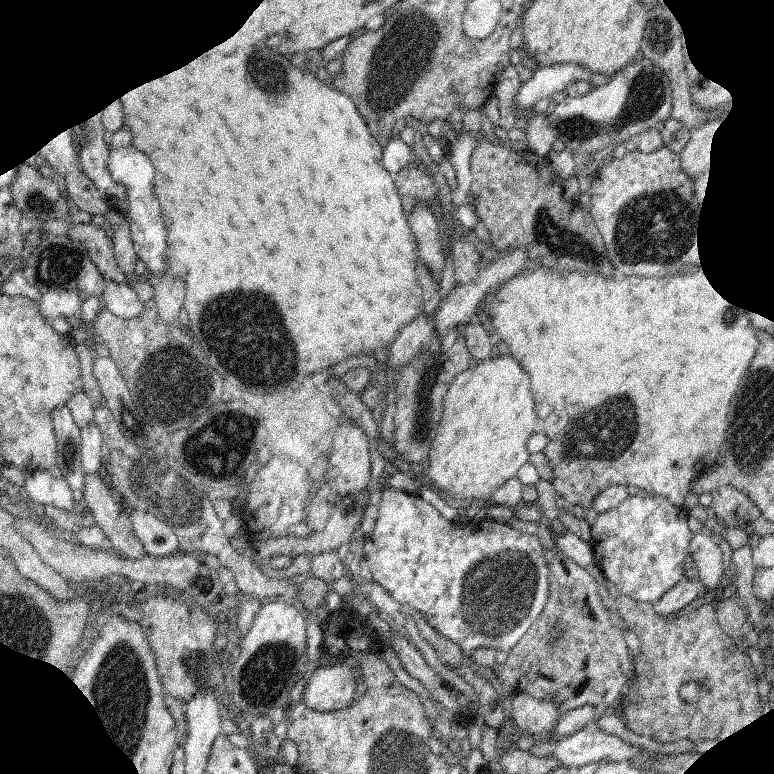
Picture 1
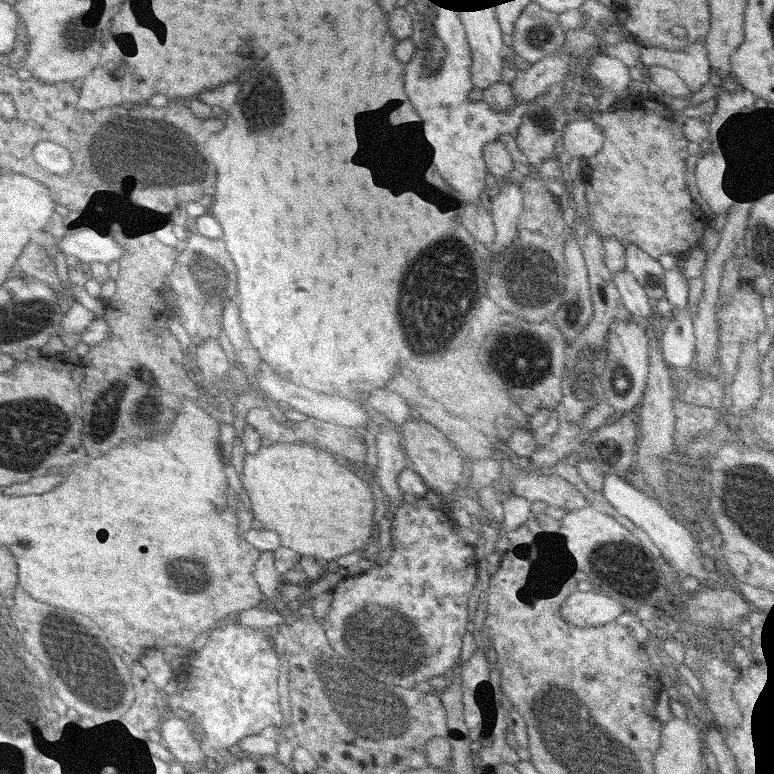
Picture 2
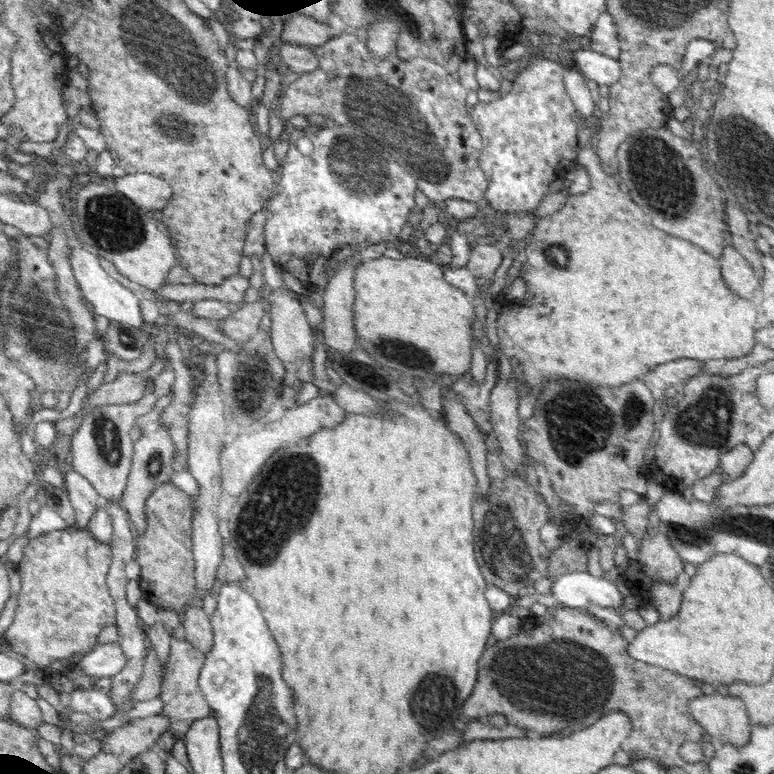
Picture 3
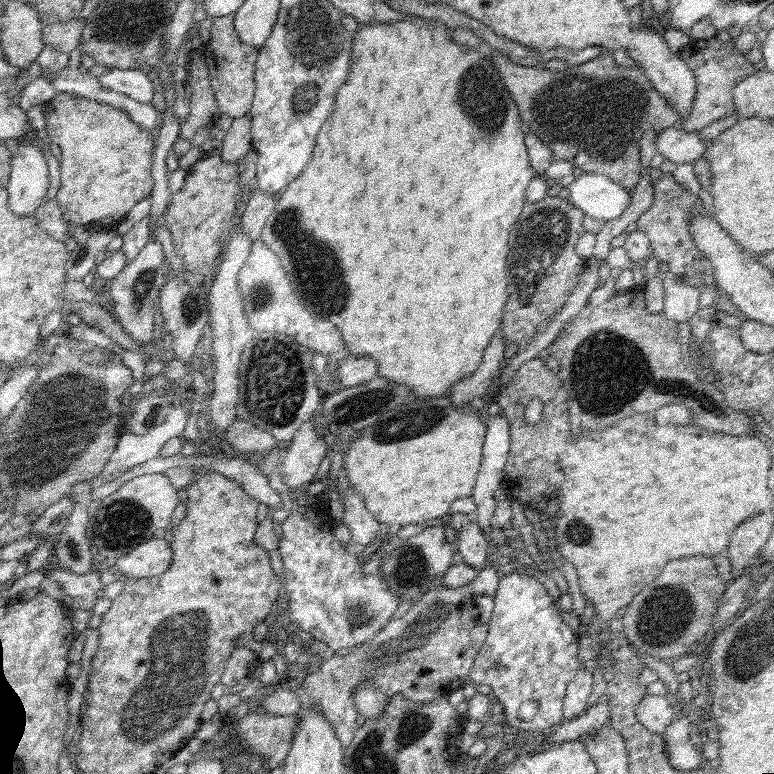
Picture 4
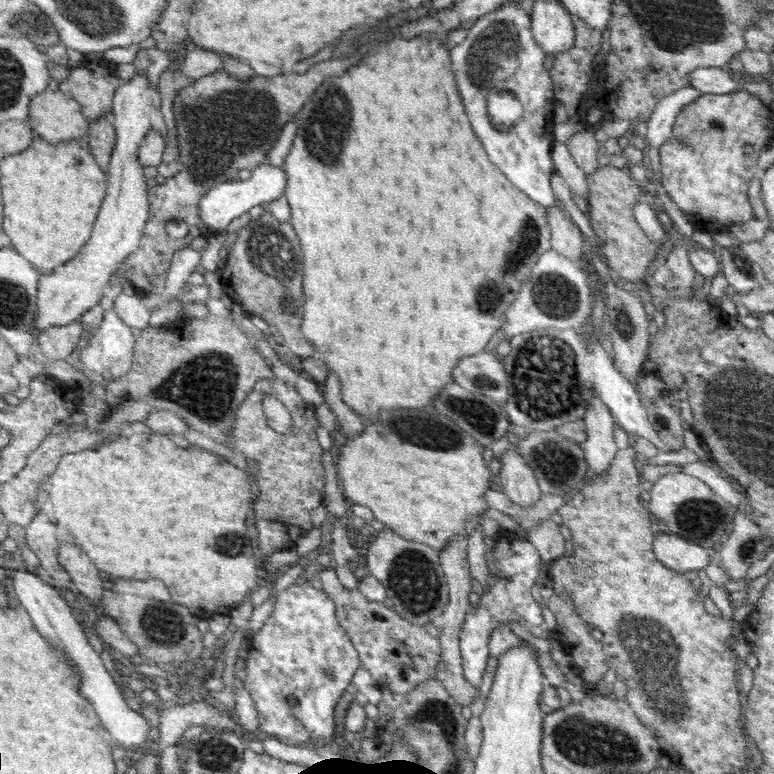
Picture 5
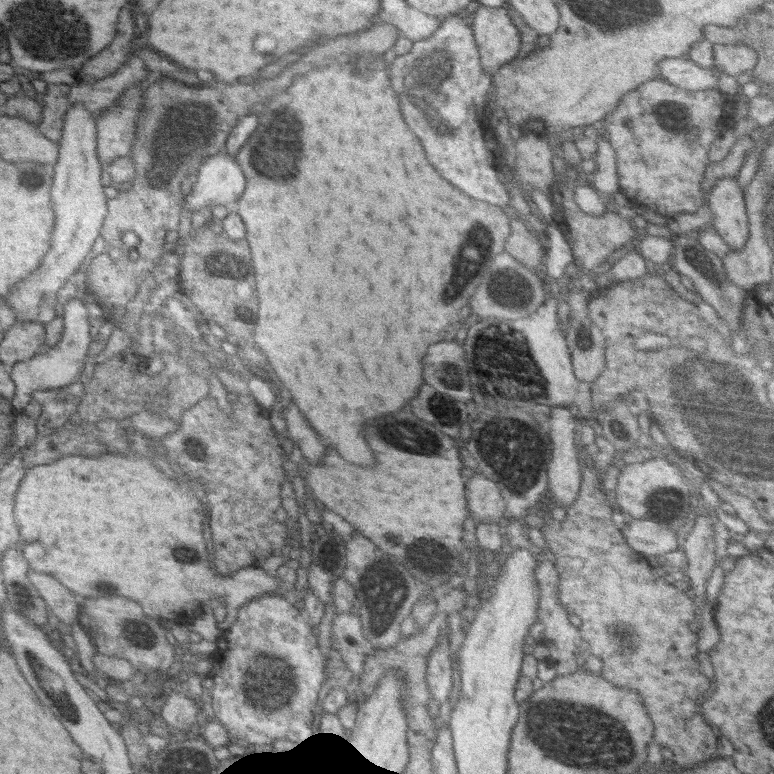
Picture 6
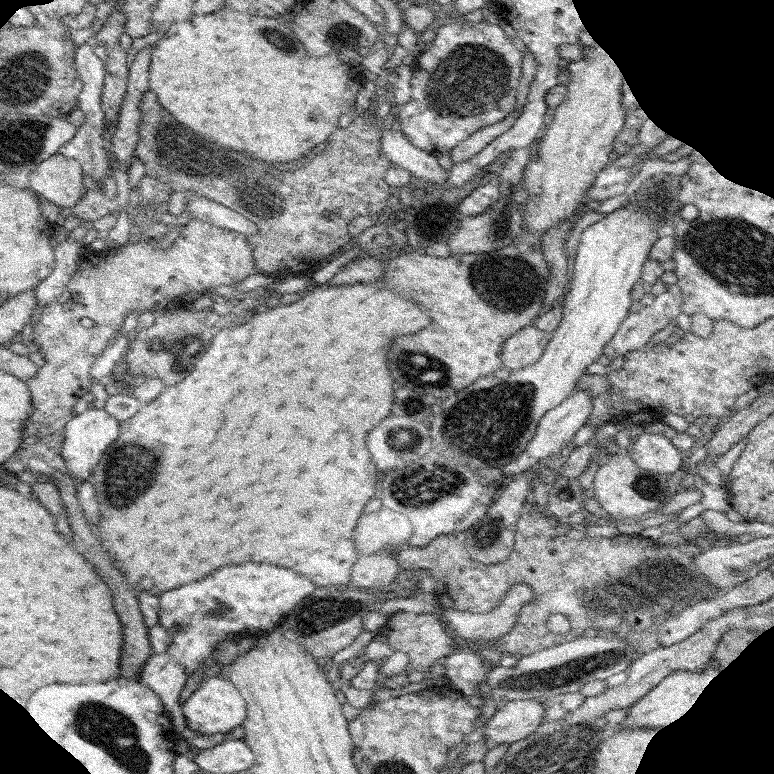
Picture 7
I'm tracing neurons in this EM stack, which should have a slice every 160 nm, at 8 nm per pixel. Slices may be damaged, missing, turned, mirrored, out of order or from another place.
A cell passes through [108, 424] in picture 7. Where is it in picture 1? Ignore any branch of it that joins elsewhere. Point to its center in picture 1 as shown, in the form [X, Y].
[546, 83]

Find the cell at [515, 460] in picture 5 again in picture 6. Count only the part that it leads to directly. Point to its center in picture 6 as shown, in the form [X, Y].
[483, 498]

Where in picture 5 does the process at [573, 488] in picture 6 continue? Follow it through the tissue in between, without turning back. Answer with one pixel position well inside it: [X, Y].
[601, 448]

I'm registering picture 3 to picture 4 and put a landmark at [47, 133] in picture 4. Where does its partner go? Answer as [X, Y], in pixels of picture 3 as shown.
[4, 611]

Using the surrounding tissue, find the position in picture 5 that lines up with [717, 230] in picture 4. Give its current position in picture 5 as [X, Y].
[96, 244]

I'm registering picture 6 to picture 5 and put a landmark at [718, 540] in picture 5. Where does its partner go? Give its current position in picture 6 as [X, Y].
[683, 529]

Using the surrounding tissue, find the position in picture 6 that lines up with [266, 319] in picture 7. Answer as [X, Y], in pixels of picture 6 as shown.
[275, 369]

